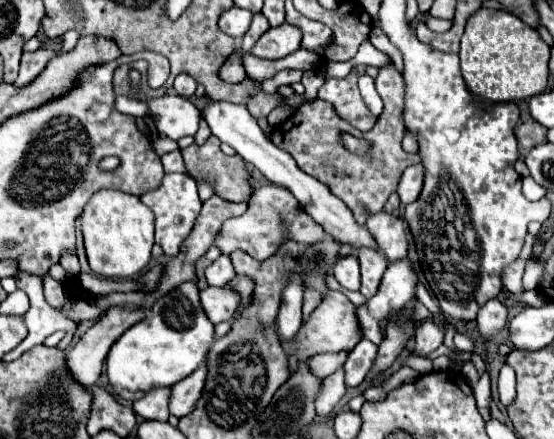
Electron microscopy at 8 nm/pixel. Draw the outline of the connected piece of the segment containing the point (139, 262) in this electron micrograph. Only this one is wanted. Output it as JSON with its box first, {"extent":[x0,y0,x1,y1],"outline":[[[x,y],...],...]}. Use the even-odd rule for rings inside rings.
{"extent":[81,190,155,278],"outline":[[[99,190],[91,196],[81,214],[89,266],[103,278],[133,278],[151,258],[155,216],[137,196],[119,190]]]}

